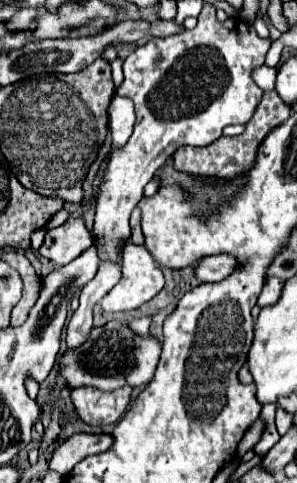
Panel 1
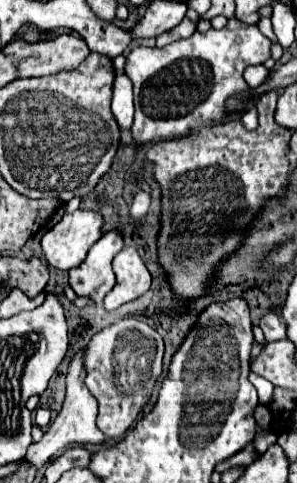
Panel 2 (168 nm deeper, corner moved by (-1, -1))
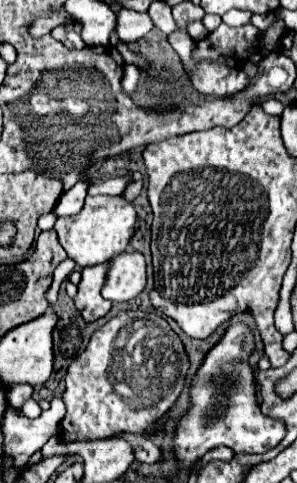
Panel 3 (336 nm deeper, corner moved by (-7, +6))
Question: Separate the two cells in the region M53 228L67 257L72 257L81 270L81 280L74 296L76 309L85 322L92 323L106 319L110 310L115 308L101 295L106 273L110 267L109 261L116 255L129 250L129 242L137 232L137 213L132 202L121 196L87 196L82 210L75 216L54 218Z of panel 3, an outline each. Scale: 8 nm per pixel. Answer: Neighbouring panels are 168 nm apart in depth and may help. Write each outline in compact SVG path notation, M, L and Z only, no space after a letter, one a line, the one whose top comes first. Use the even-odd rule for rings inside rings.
M87 196L82 210L75 216L54 218L53 228L67 257L72 257L78 269L105 264L116 255L129 250L129 242L137 232L137 213L132 202L121 196Z
M105 262L105 264L80 269L82 279L77 285L78 293L73 301L85 322L92 323L106 319L106 314L115 308L113 302L109 302L101 295L108 267L110 263Z

